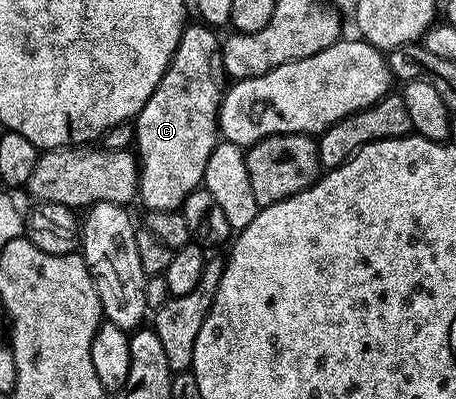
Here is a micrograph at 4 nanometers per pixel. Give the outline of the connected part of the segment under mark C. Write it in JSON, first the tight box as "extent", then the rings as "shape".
{"extent":[136,24,228,211],"shape":[[[206,24],[187,25],[186,29],[182,31],[180,44],[176,48],[174,58],[170,62],[170,66],[164,72],[164,76],[160,80],[160,84],[156,88],[156,92],[148,100],[148,104],[144,104],[144,108],[137,116],[136,125],[138,125],[138,134],[136,130],[136,142],[138,138],[138,150],[136,149],[136,156],[140,161],[140,179],[138,182],[138,193],[140,195],[140,202],[147,206],[147,211],[158,210],[172,210],[177,211],[187,196],[194,190],[199,189],[203,185],[204,179],[207,177],[206,169],[208,168],[208,160],[212,156],[212,152],[217,148],[220,141],[220,129],[218,123],[218,110],[222,107],[222,95],[228,89],[228,75],[225,68],[222,67],[222,42],[218,38],[219,31],[211,28]]]}

